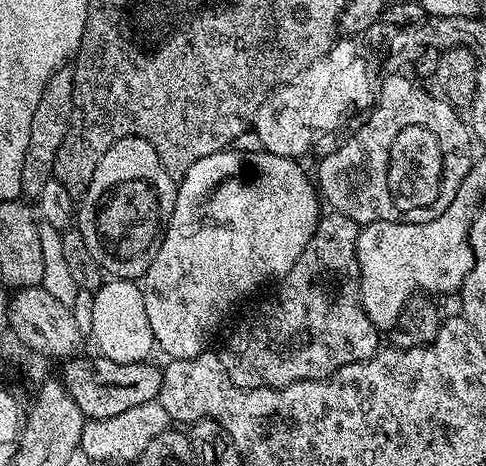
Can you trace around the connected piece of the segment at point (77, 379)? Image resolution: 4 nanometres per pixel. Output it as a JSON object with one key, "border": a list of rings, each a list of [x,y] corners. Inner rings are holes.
{"border":[[[72,356],[62,363],[61,381],[69,392],[69,396],[73,396],[77,408],[81,408],[84,419],[117,416],[129,408],[137,408],[137,404],[145,404],[158,399],[163,379],[162,369],[158,365],[151,366],[152,364],[147,362],[117,364],[102,356],[83,357]]]}

